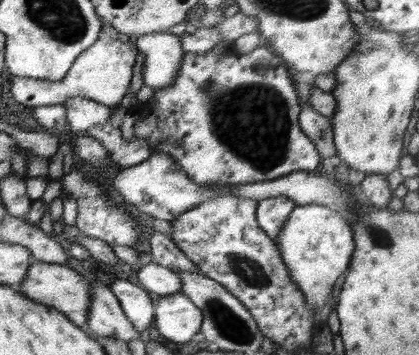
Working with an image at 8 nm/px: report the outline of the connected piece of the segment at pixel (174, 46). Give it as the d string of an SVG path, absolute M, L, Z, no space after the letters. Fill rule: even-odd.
M164 31L140 35L135 41L135 46L137 46L138 53L145 54L145 64L147 66L142 71L143 83L153 89L165 89L165 87L173 85L185 56L181 41L179 41L179 35L165 33Z

